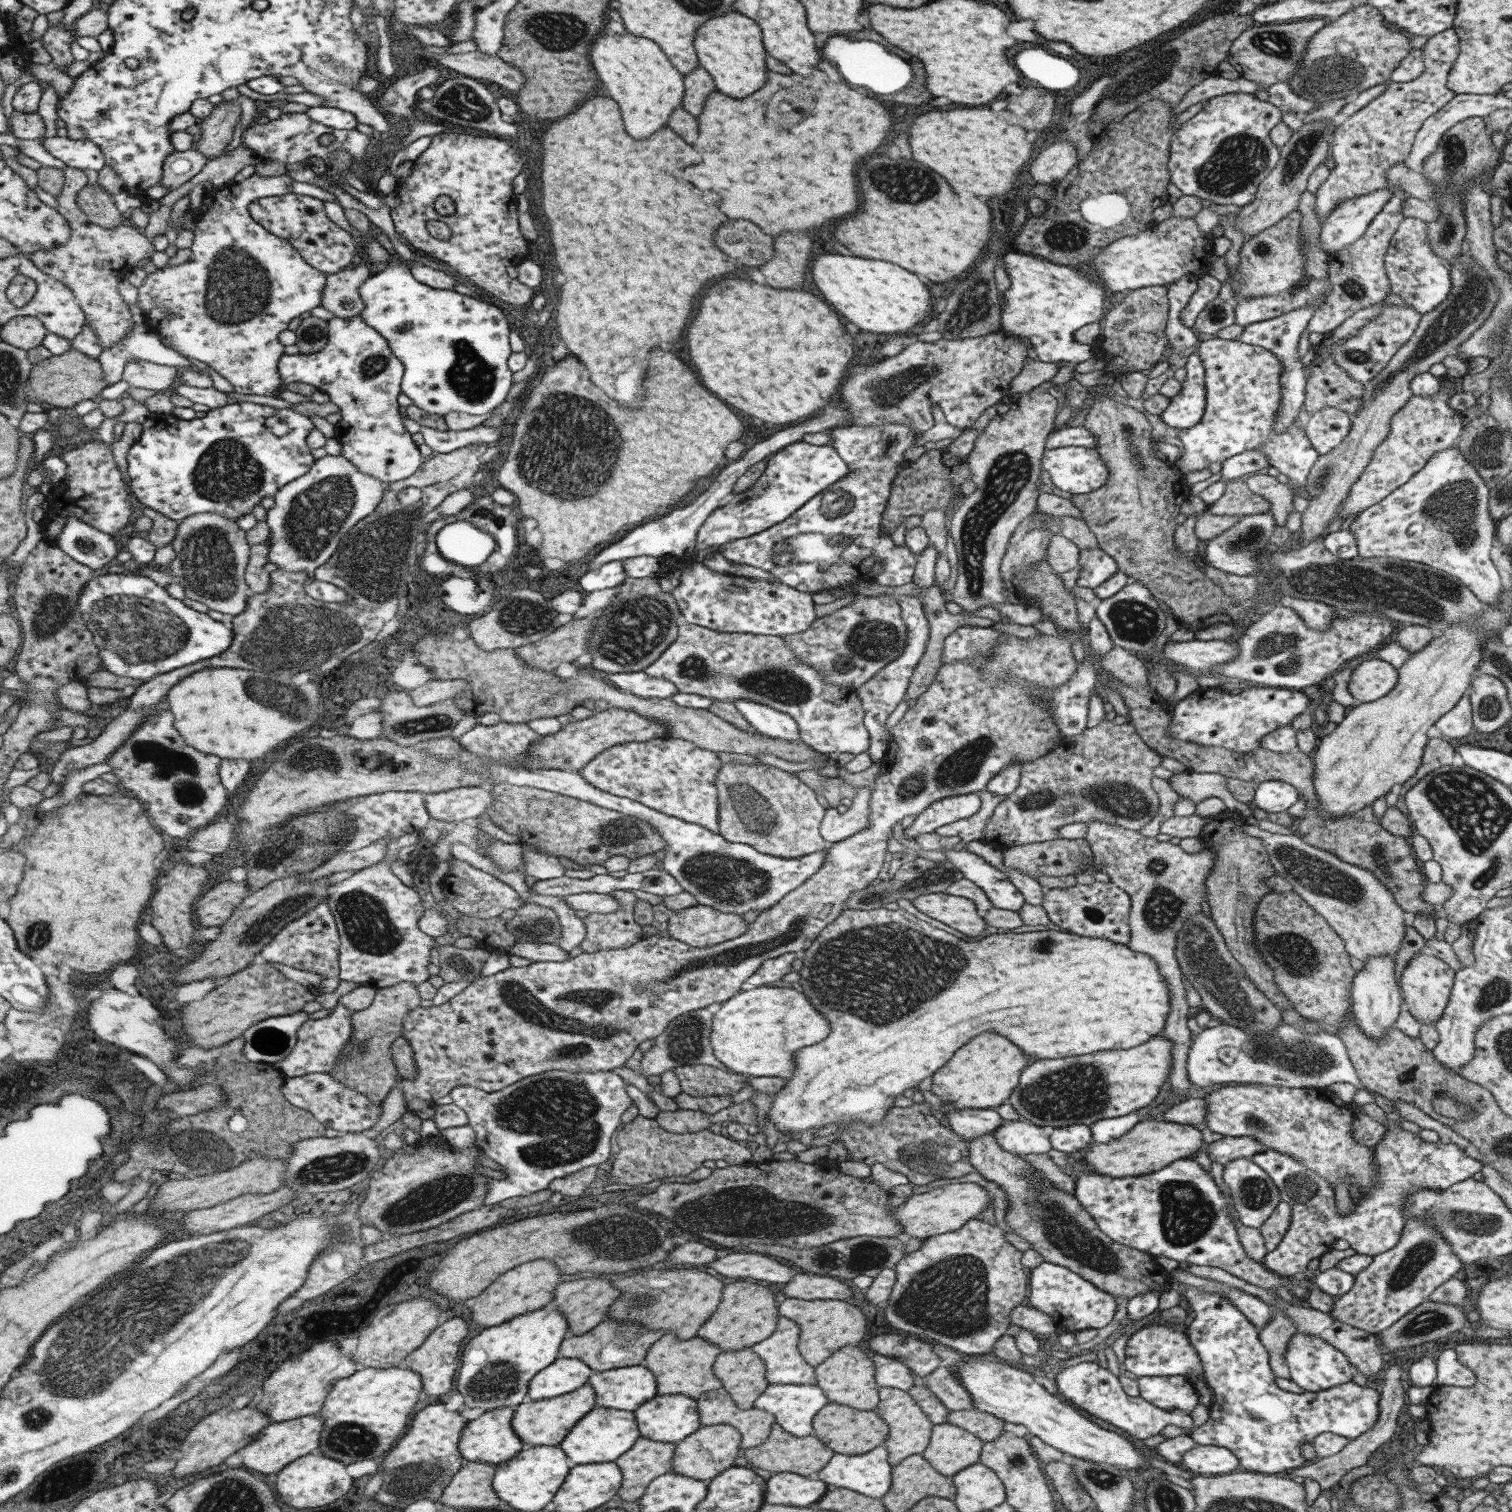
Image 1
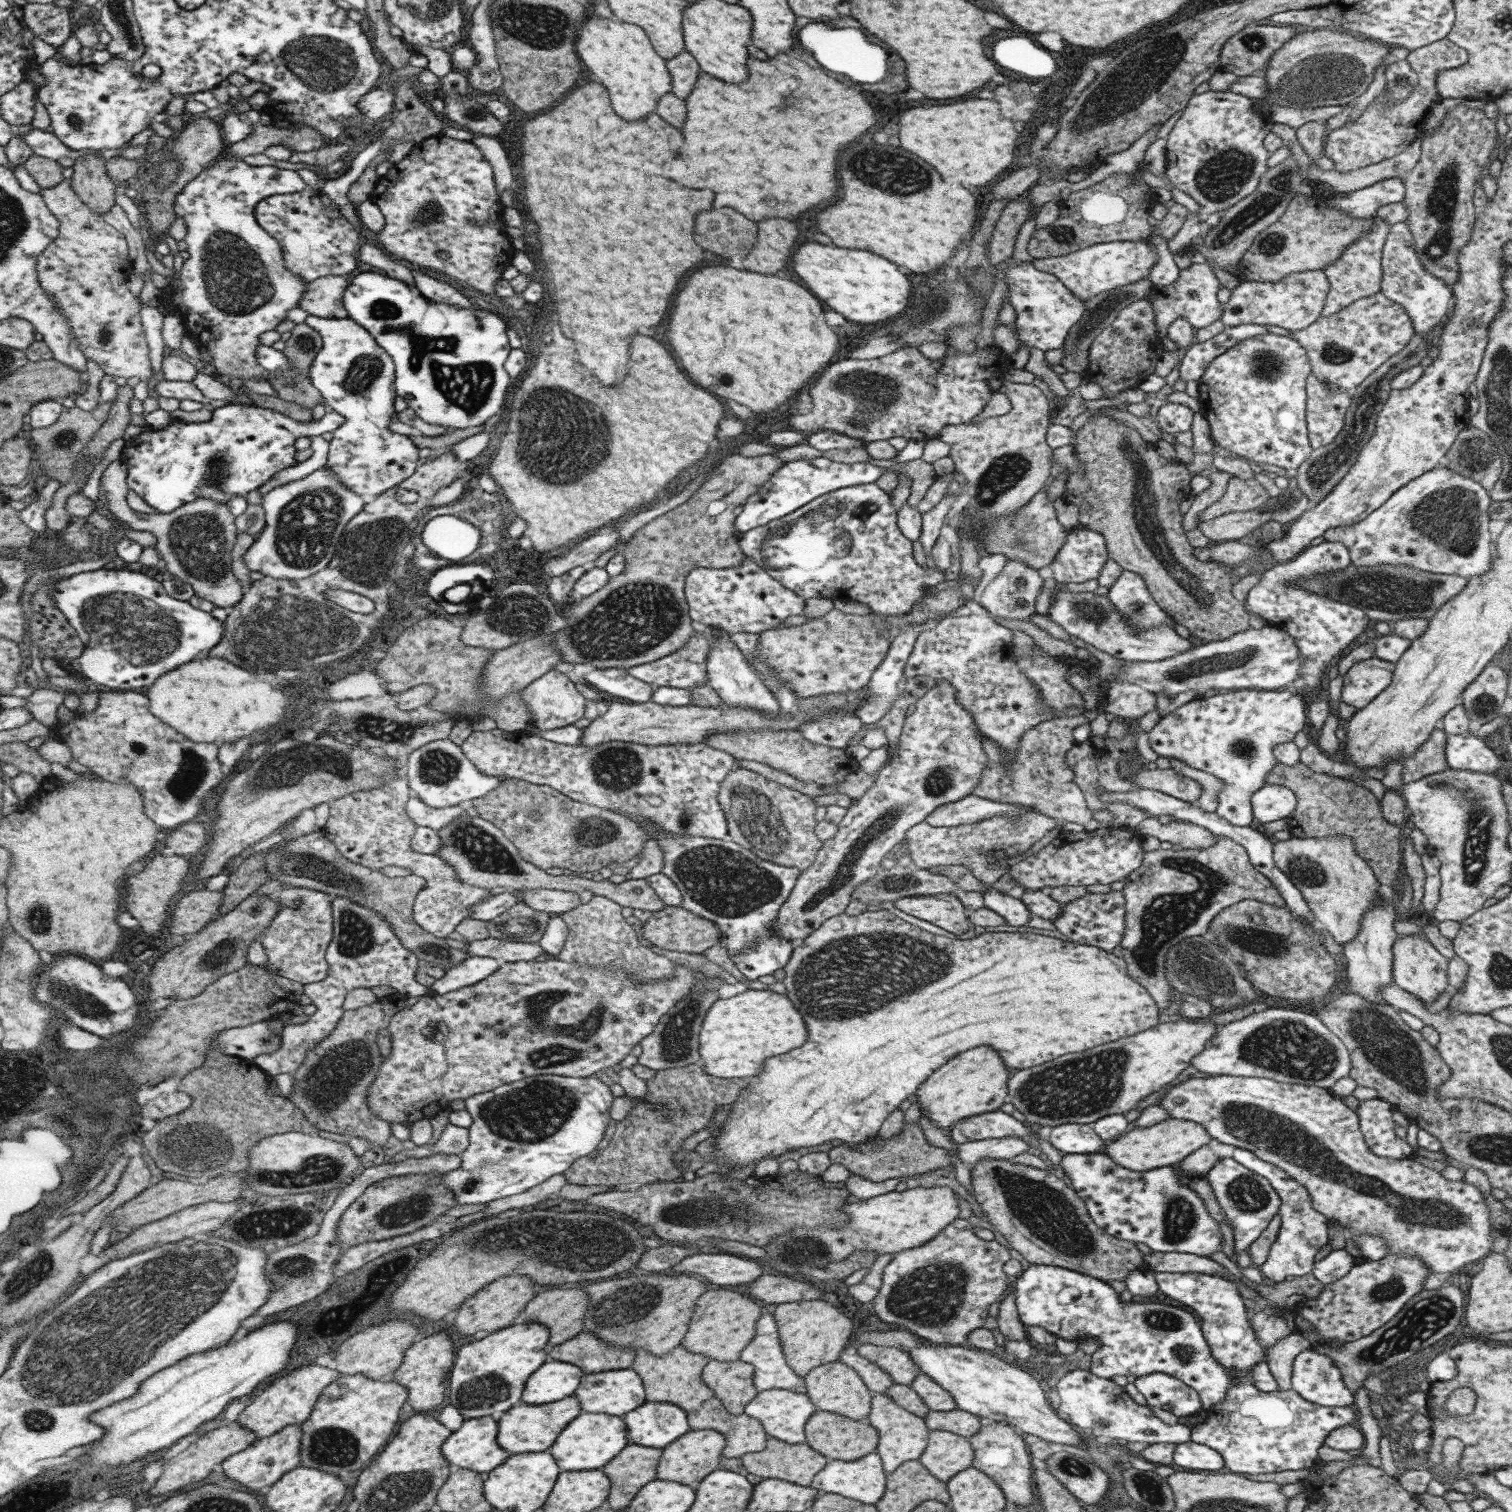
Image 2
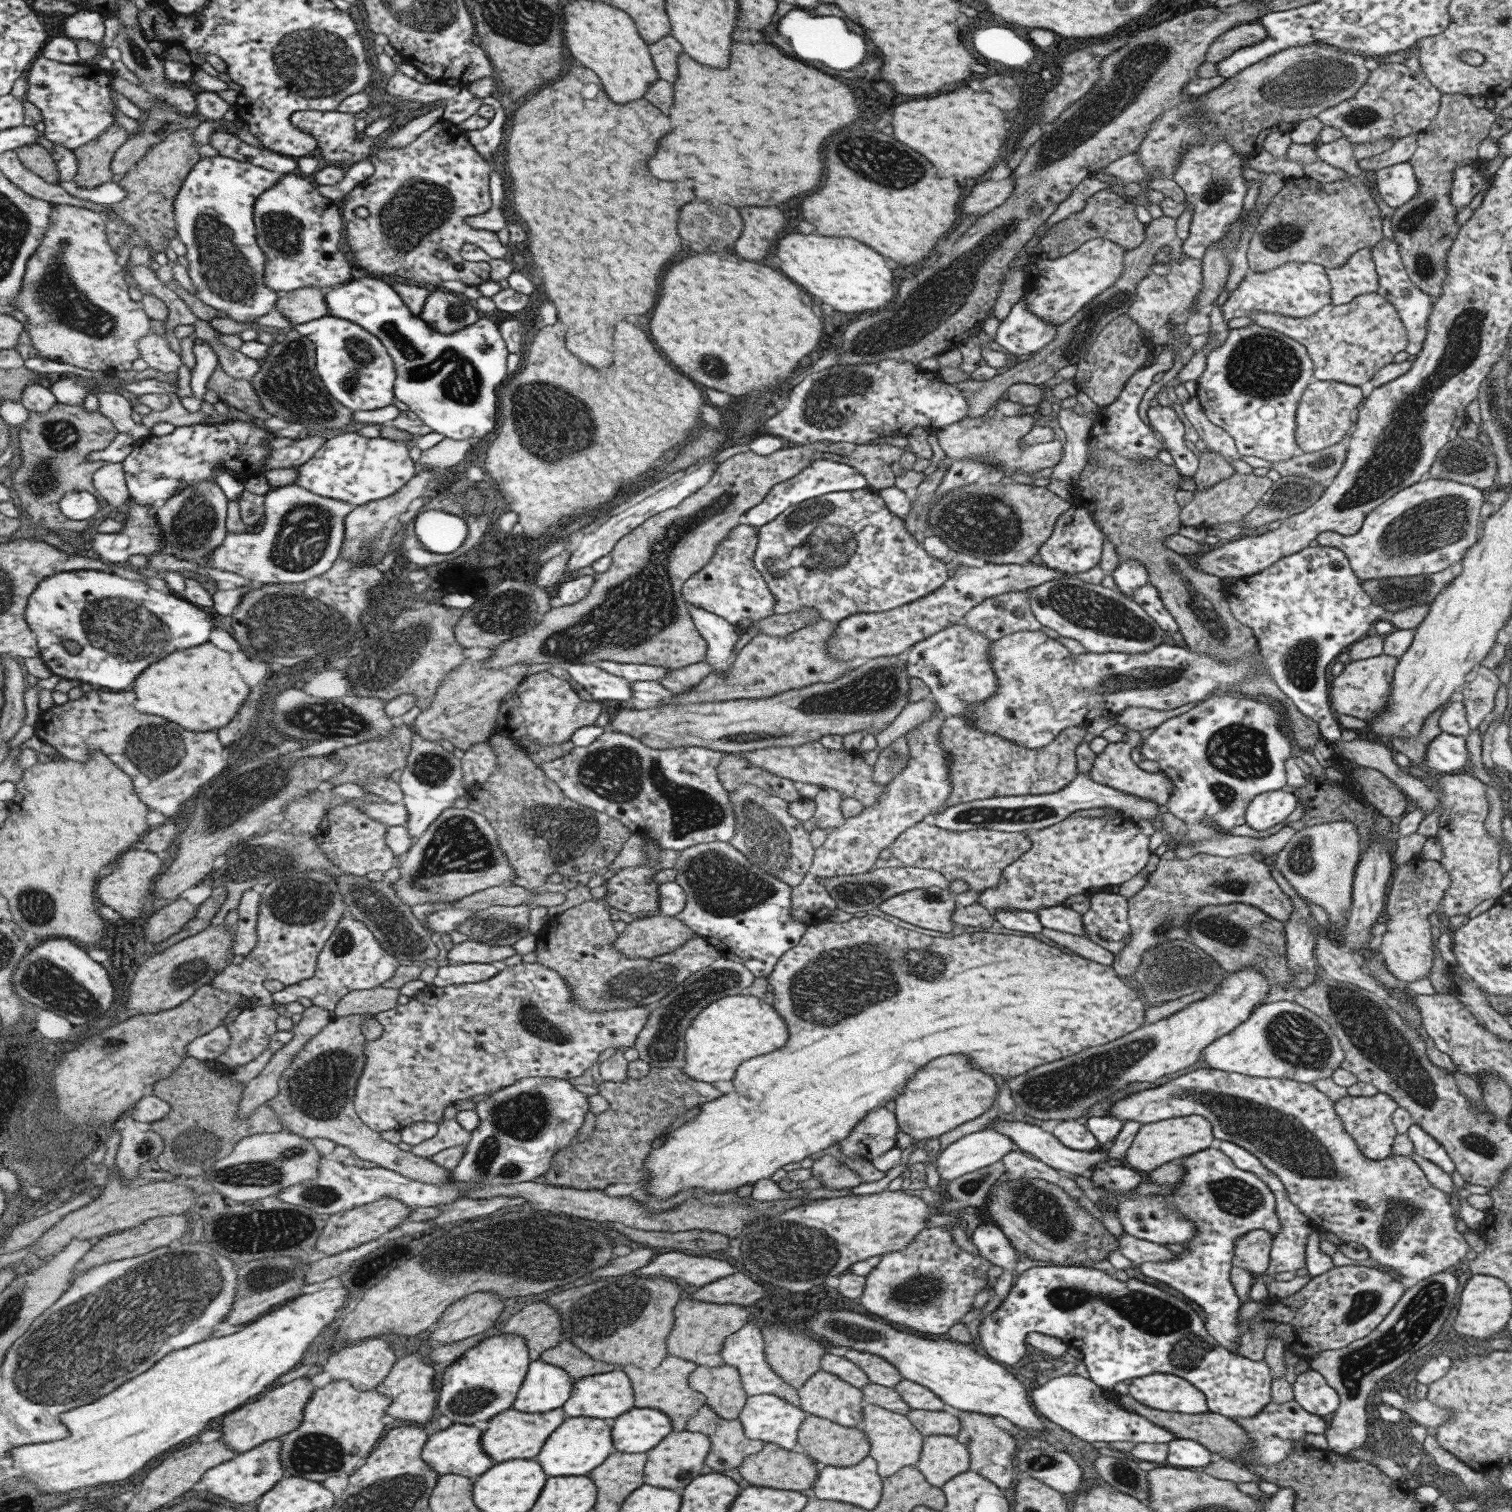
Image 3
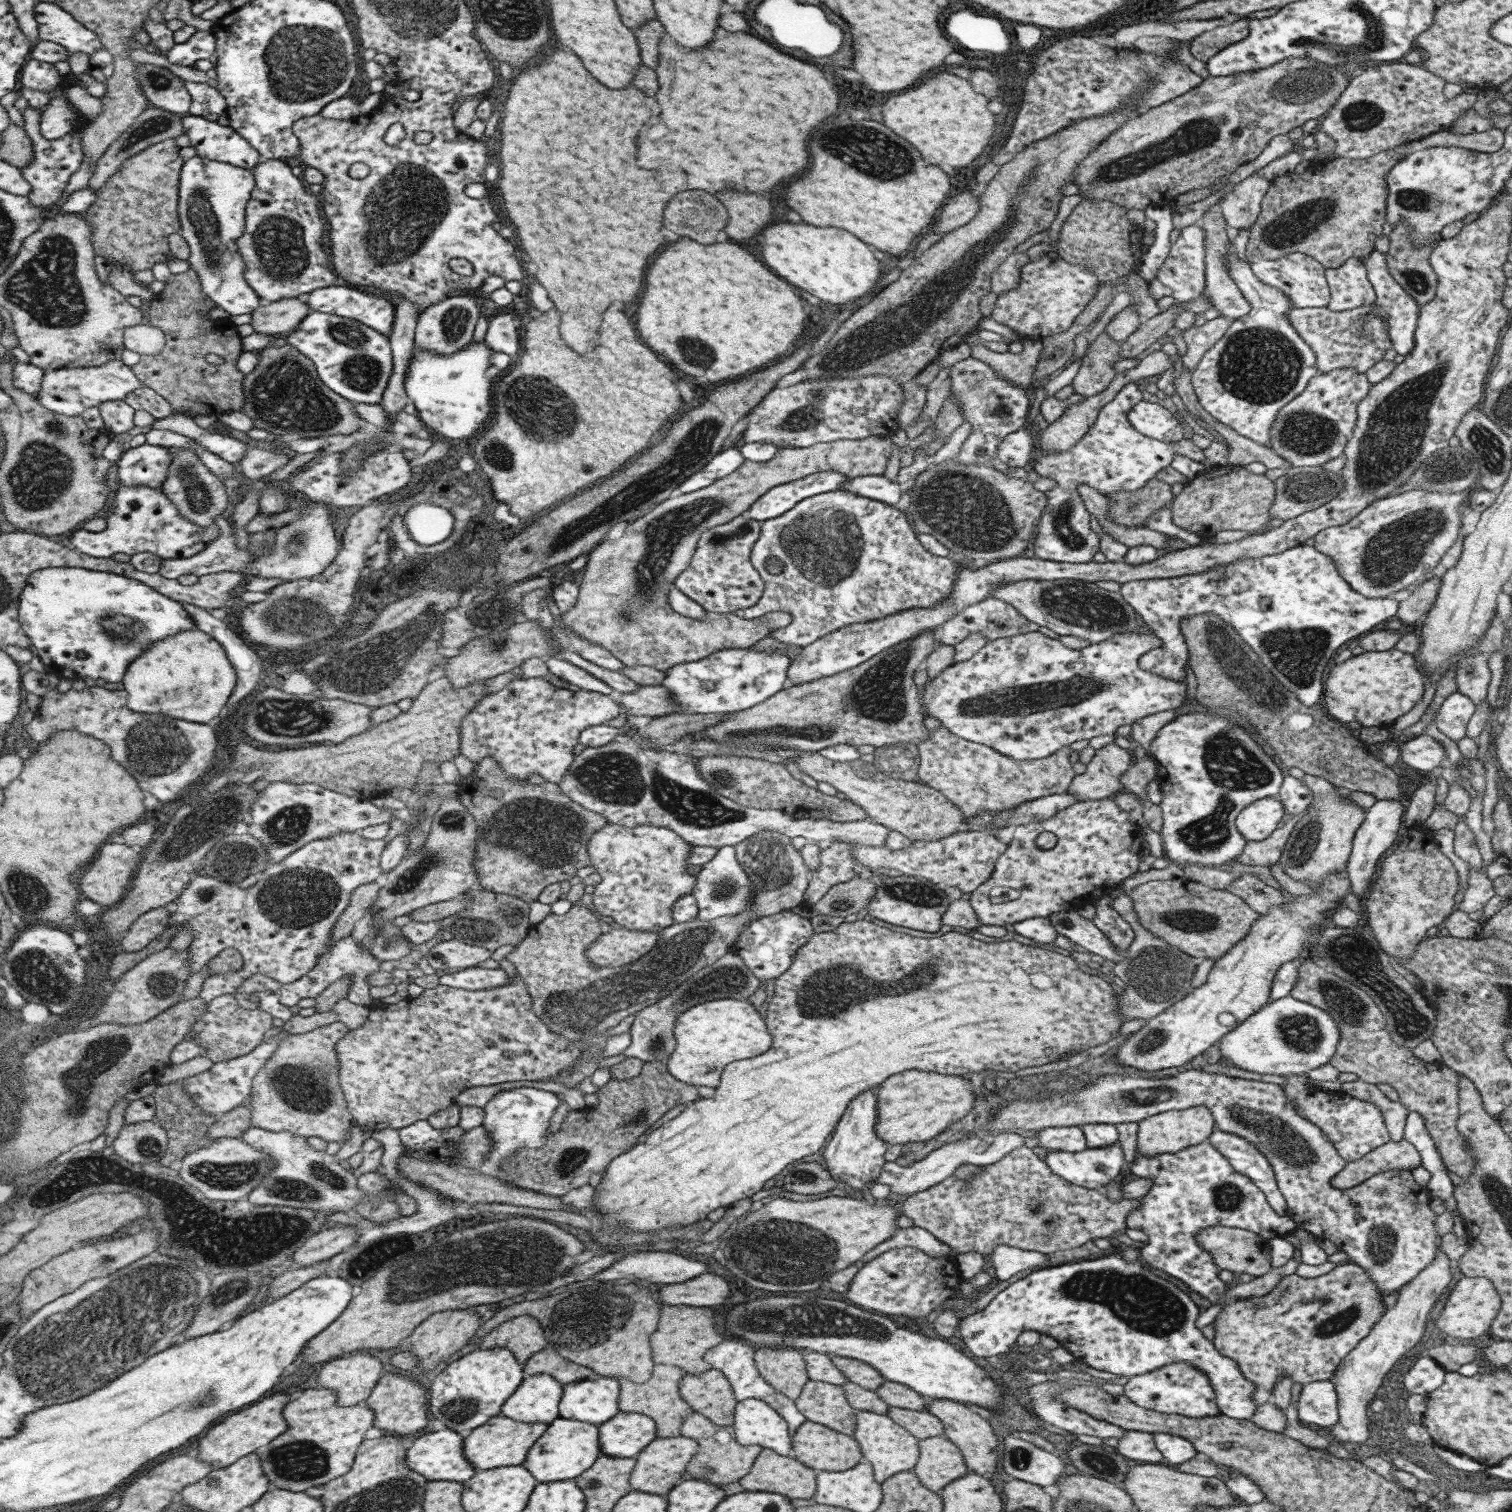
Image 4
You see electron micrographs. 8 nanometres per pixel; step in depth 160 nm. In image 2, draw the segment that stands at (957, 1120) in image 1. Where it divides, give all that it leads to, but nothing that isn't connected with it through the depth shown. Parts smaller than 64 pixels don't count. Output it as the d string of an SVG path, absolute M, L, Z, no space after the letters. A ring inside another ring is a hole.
M994 1111L967 1117L959 1123L955 1123L948 1129L947 1133L949 1138L956 1143L1016 1136L1016 1138L1029 1142L1038 1149L1031 1131L1029 1127L1023 1126L1015 1118L1003 1114L1003 1112Z

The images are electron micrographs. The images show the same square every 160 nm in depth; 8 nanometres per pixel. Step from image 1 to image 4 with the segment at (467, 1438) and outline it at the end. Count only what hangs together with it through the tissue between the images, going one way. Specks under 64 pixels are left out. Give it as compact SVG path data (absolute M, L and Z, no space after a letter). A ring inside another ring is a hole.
M451 1429L425 1432L417 1437L413 1446L407 1451L409 1469L423 1475L430 1481L449 1480L465 1483L475 1477L477 1469L469 1463L465 1452L466 1434Z

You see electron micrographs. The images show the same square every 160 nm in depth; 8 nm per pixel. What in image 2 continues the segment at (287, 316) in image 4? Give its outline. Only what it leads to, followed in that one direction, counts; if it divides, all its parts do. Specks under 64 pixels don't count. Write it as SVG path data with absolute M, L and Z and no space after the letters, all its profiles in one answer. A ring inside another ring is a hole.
M327 276L310 281L307 294L303 296L303 302L299 302L299 308L309 315L317 315L327 318L349 318L348 310L343 305L346 288L349 280L345 276Z

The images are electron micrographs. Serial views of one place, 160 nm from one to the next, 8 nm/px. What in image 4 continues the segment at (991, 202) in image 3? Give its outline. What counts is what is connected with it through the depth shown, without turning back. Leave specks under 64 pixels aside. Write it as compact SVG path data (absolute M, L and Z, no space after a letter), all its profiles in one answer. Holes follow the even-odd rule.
M969 191L951 196L947 204L939 210L939 216L927 227L926 233L949 232L963 226L974 217L978 209L978 196L969 195Z

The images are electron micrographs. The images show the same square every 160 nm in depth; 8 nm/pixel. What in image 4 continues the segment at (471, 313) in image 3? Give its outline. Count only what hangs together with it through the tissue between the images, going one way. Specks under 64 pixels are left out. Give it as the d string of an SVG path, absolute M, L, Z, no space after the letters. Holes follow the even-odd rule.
M467 293L462 296L449 297L431 307L420 315L416 328L416 348L432 350L437 354L454 354L473 342L475 326L481 316L478 297Z

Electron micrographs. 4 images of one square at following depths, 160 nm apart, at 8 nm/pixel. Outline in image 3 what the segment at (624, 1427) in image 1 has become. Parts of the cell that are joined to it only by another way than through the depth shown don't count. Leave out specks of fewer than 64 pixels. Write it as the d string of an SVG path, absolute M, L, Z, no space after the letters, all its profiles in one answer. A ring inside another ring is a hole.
M583 1416L569 1417L543 1445L542 1453L537 1456L543 1464L543 1471L549 1477L586 1476L596 1468L614 1450L613 1428L609 1420L603 1418L587 1418Z

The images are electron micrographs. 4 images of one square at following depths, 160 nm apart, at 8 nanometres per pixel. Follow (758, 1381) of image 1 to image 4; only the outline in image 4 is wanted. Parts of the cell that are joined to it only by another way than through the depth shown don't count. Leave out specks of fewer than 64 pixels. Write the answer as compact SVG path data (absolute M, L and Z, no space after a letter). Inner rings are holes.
M709 1369L699 1374L684 1374L677 1387L693 1413L702 1414L717 1426L729 1426L737 1400L722 1372Z

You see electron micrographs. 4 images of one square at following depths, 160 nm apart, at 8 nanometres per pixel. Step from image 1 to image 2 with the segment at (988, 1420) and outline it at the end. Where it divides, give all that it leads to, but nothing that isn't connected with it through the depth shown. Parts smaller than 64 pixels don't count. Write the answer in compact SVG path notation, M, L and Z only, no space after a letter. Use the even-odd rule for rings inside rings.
M957 1408L947 1412L929 1411L922 1419L929 1431L944 1430L962 1437L975 1434L981 1426L977 1417Z

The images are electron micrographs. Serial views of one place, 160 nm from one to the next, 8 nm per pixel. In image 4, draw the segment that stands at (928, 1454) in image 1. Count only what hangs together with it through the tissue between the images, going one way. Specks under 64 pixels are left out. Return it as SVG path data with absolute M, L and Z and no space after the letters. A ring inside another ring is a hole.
M931 1437L918 1440L918 1460L911 1470L919 1483L939 1493L949 1482L969 1472L963 1457L946 1437Z

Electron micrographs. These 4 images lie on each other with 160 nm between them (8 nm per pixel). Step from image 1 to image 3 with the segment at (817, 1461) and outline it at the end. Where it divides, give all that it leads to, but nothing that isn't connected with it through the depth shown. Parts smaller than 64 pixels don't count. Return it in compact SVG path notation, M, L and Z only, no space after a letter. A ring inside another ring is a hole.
M764 1443L759 1452L743 1459L737 1472L750 1486L799 1492L811 1488L811 1484L814 1484L818 1474L811 1458L802 1452L797 1453L796 1450L783 1449L773 1443Z

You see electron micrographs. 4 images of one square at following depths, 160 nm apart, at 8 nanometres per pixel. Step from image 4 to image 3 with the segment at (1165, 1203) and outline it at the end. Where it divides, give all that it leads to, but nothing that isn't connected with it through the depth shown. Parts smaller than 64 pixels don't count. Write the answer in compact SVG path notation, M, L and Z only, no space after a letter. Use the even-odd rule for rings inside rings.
M1214 1144L1205 1150L1198 1150L1187 1157L1178 1159L1178 1163L1184 1168L1182 1177L1173 1184L1172 1195L1164 1196L1166 1204L1180 1212L1187 1220L1194 1224L1198 1230L1194 1237L1184 1245L1183 1252L1177 1252L1173 1260L1169 1262L1149 1262L1141 1264L1138 1269L1141 1274L1148 1276L1152 1280L1162 1282L1177 1292L1183 1294L1189 1300L1198 1304L1206 1314L1203 1324L1205 1330L1230 1353L1238 1355L1238 1336L1241 1328L1235 1324L1235 1315L1239 1308L1240 1301L1235 1295L1233 1285L1229 1281L1229 1270L1231 1270L1231 1260L1233 1260L1233 1243L1238 1236L1242 1236L1246 1231L1255 1229L1267 1230L1271 1236L1275 1236L1279 1230L1279 1222L1276 1215L1273 1193L1267 1185L1259 1180L1252 1172L1239 1170L1231 1162L1231 1159L1223 1154Z

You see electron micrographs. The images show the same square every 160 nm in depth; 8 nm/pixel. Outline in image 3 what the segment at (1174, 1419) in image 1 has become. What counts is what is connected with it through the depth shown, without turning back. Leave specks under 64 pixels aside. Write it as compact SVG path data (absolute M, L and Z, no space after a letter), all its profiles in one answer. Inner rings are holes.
M1066 1371L1055 1378L1049 1379L1028 1393L1034 1410L1067 1430L1072 1436L1085 1442L1133 1442L1133 1443L1165 1443L1174 1439L1172 1432L1162 1426L1151 1424L1146 1418L1127 1412L1118 1406L1116 1398L1119 1394L1113 1389L1100 1388L1088 1378Z

